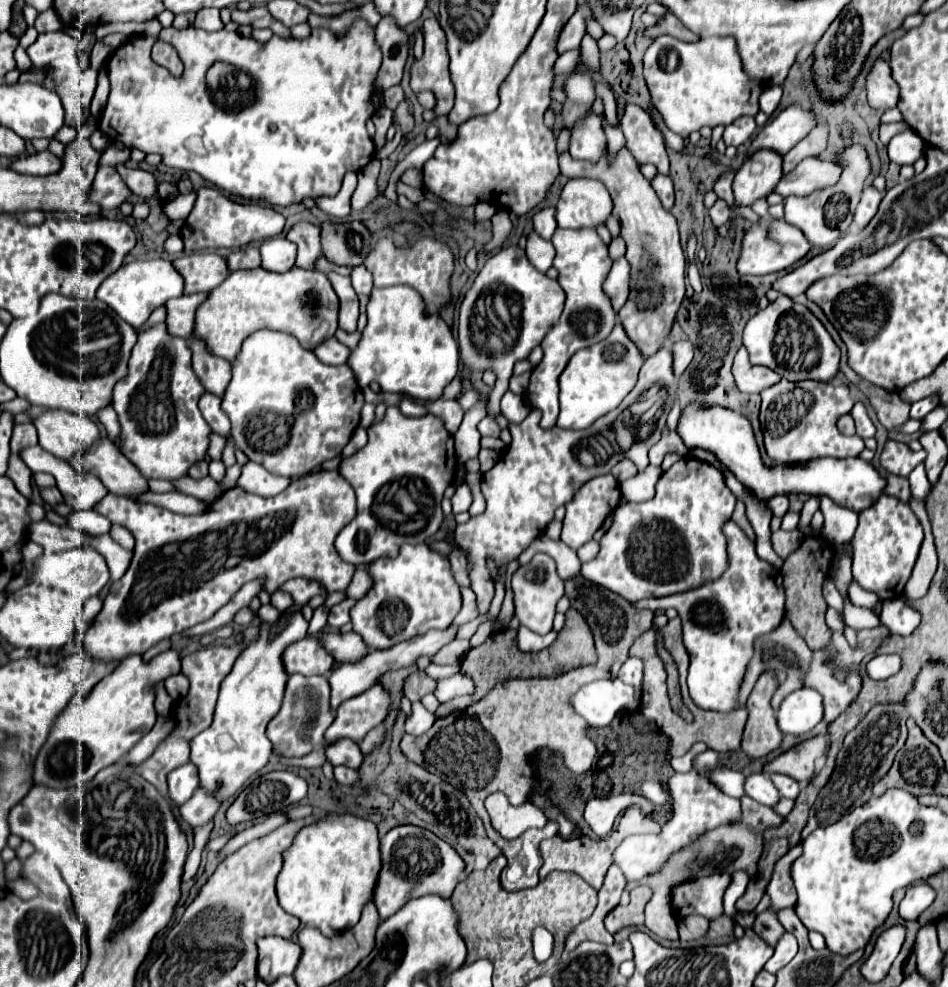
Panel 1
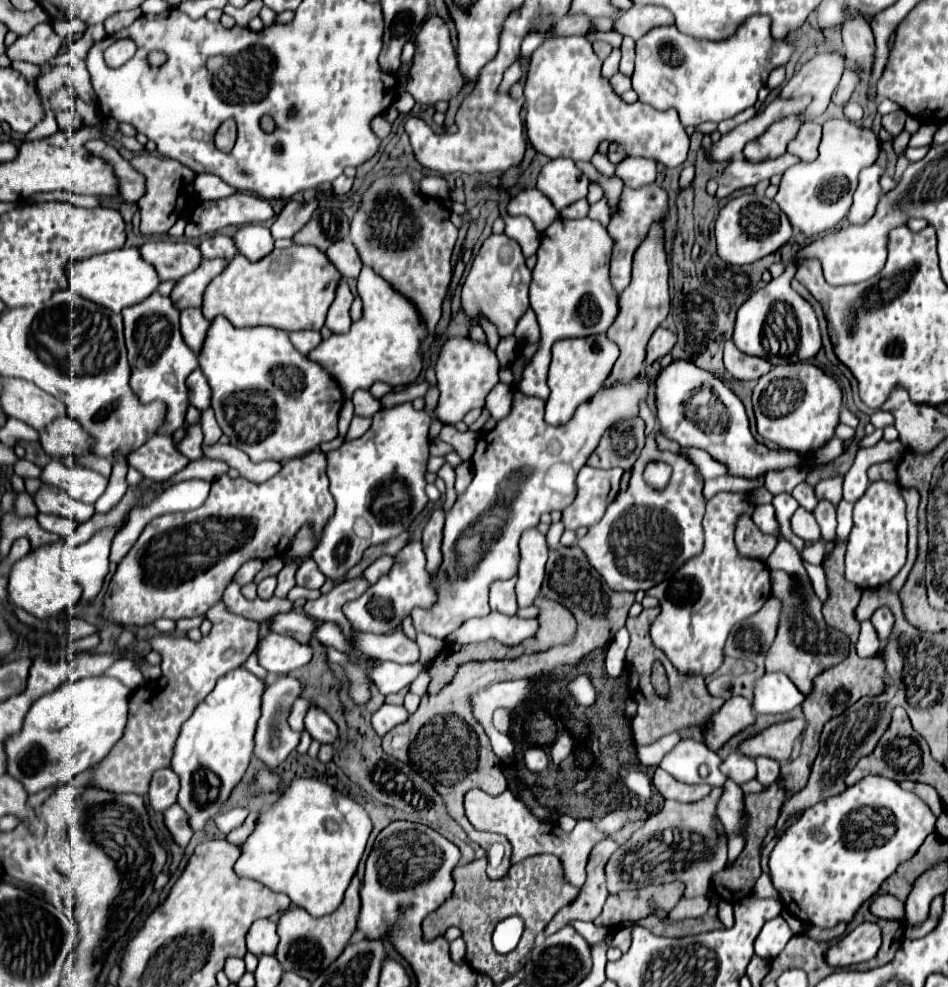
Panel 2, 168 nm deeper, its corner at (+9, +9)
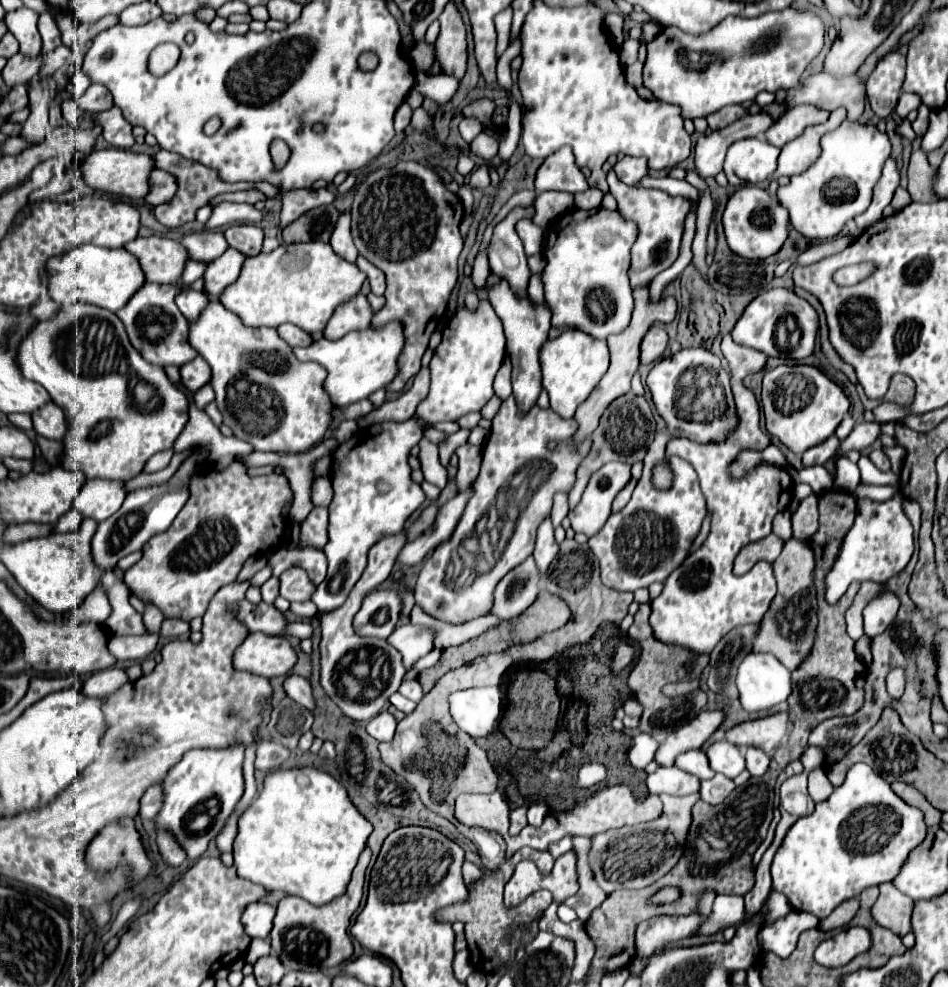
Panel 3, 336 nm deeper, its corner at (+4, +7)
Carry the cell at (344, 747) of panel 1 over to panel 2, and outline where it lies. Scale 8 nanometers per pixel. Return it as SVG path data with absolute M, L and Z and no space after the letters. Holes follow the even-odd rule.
M311 704L307 710L305 728L321 744L335 744L335 740L339 740L337 724L329 718L329 714L323 708L319 708L315 704Z

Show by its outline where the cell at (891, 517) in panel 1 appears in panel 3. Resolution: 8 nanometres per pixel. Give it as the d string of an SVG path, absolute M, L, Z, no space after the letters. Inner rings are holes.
M896 492L886 502L874 502L870 498L858 500L856 522L850 528L850 532L844 536L844 542L842 542L842 548L840 548L836 566L826 576L826 600L828 602L832 602L832 604L838 602L838 598L848 590L848 586L854 580L858 580L858 582L866 582L866 580L872 580L872 582L888 582L894 574L900 574L906 568L906 564L910 562L912 552L914 552L914 540L912 540L912 524L908 520L908 516L904 514L902 502L904 502L902 492Z

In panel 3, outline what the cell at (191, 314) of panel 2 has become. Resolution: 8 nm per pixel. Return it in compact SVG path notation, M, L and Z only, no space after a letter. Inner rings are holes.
M184 290L180 292L180 296L176 296L176 306L180 308L180 312L186 316L188 322L196 322L196 318L200 316L200 310L204 310L204 306L208 306L208 296L202 292L192 292L192 290Z

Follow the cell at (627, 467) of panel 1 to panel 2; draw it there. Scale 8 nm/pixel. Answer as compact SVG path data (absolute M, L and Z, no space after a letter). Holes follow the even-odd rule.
M637 418L615 422L601 436L599 446L587 460L587 466L593 468L623 468L629 470L639 458L645 446L645 422Z

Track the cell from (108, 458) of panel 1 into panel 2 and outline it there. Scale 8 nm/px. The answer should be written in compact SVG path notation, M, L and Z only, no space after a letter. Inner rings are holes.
M59 416L39 432L39 442L49 456L89 454L89 436L79 422Z

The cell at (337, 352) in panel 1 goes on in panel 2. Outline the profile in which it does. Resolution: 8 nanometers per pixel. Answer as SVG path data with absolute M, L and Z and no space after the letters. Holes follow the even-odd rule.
M315 330L289 332L289 338L291 338L291 344L293 344L301 354L307 354L307 352L311 352L311 348L315 348L315 346L321 344L321 334L315 332Z

